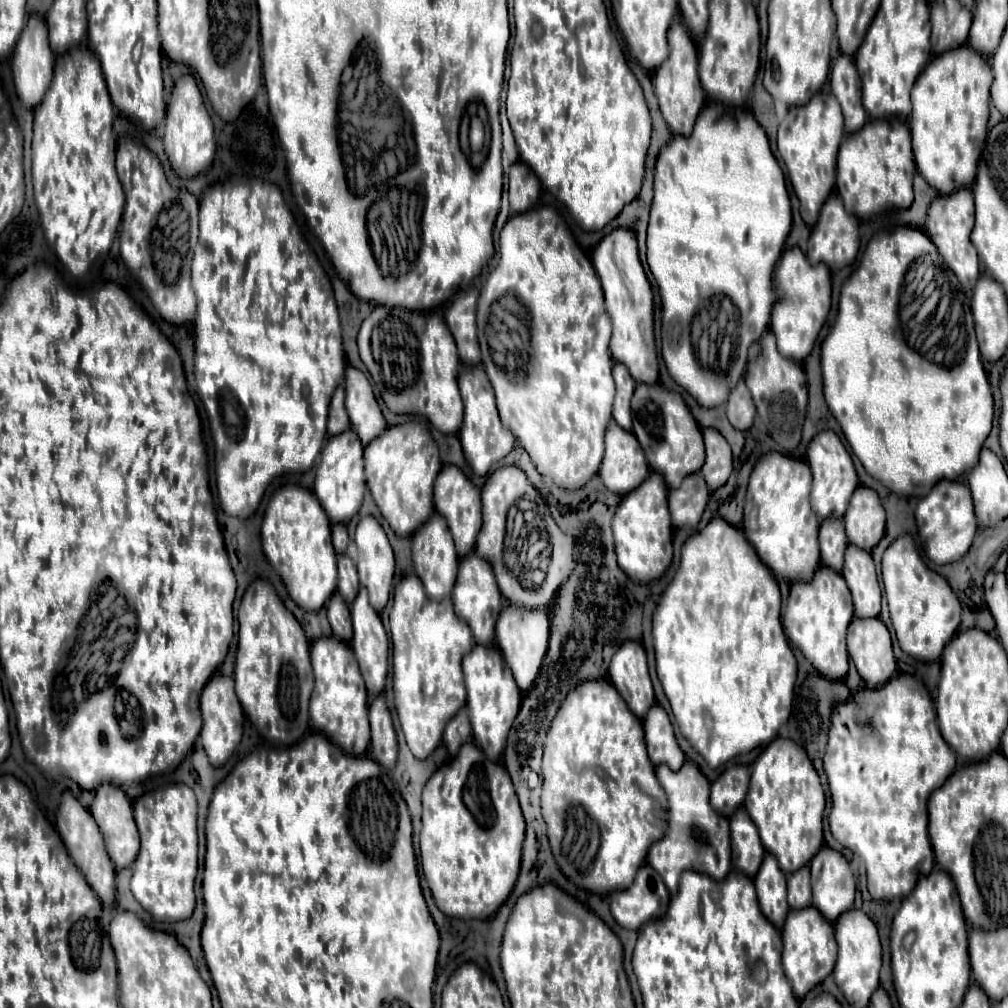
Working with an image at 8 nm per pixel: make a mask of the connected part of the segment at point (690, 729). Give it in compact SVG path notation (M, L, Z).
M713 517L705 525L703 531L691 535L683 543L679 569L677 569L673 581L667 585L667 589L659 595L659 603L655 605L655 611L653 611L653 647L655 647L655 657L657 657L657 675L665 689L665 695L671 703L679 731L683 733L683 737L689 739L689 743L705 757L705 761L711 767L719 767L719 765L727 763L729 759L737 757L739 753L751 751L757 745L771 743L777 737L779 727L783 725L783 721L787 721L787 717L791 713L793 685L795 685L795 677L797 677L797 661L795 661L795 655L783 633L779 611L781 611L779 585L777 585L771 569L767 569L767 565L763 565L763 561L759 561L759 555L755 553L753 545L747 541L745 533L739 527L733 527L723 517Z

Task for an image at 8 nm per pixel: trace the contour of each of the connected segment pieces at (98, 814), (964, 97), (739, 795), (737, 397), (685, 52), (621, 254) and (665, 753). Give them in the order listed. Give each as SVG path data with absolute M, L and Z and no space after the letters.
M101 785L97 789L97 795L95 795L89 811L95 817L99 829L105 837L105 847L107 847L107 853L109 853L113 865L117 869L129 867L131 861L135 861L135 853L139 853L139 833L135 829L135 821L133 821L133 813L131 813L131 801L125 795L125 791L117 785Z
M959 45L935 55L917 77L911 91L911 135L917 171L939 193L951 193L959 185L971 185L977 159L987 137L989 89L993 73L981 53L969 45Z
M731 765L717 777L717 781L711 783L711 805L723 817L731 817L731 813L739 805L743 805L743 797L747 795L747 781L749 781L749 767Z
M739 379L735 387L729 391L727 399L727 417L733 427L749 429L755 417L755 403L751 401L751 393L745 387L745 381Z
M675 19L673 25L669 27L667 41L669 41L669 57L655 71L653 77L655 93L659 99L659 109L663 113L663 119L667 121L671 133L689 137L693 131L695 119L697 119L697 115L705 103L705 91L703 91L699 75L697 75L697 53L695 53L697 47L695 47L689 31L681 23L681 19Z
M617 227L603 237L593 249L593 267L601 279L605 293L605 309L613 321L611 353L615 361L627 365L637 383L657 381L657 351L653 329L653 289L643 271L637 251L635 231L629 227Z
M655 703L647 711L643 719L643 727L645 727L645 741L647 741L647 749L653 765L665 763L673 771L677 771L683 765L685 755L675 741L671 719L659 703Z

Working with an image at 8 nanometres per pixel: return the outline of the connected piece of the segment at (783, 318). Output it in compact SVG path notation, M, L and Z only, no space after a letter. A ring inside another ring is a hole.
M799 247L785 249L773 271L775 305L771 311L771 331L777 337L779 353L795 361L803 361L829 315L831 309L831 273L827 265L811 265Z

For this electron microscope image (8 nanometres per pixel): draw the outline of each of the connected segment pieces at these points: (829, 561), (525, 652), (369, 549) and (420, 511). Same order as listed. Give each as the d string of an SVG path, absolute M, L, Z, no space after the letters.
M827 517L819 529L821 563L835 571L841 571L843 569L843 553L847 549L847 543L849 541L847 541L847 533L843 529L843 521Z
M507 605L503 613L499 615L497 627L495 627L495 641L501 649L507 665L511 665L511 671L515 673L515 681L519 689L529 689L539 673L541 661L547 653L547 641L549 641L549 615L547 609L527 609L527 607L515 607Z
M367 515L357 523L357 531L355 531L355 543L359 549L359 559L357 559L357 571L359 571L359 581L367 587L369 591L369 601L371 605L381 611L387 601L389 601L389 591L391 591L391 583L393 583L393 575L395 575L395 557L393 557L393 547L381 527L381 523L373 517Z
M419 421L387 427L365 445L365 477L371 495L397 535L411 535L433 513L433 481L441 469L439 449L429 429Z

